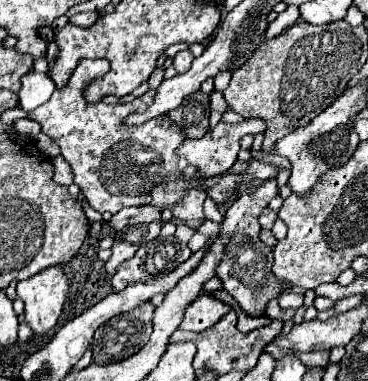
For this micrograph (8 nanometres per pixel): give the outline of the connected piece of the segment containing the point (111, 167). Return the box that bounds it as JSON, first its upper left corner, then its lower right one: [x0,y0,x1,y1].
[30,60,204,214]

